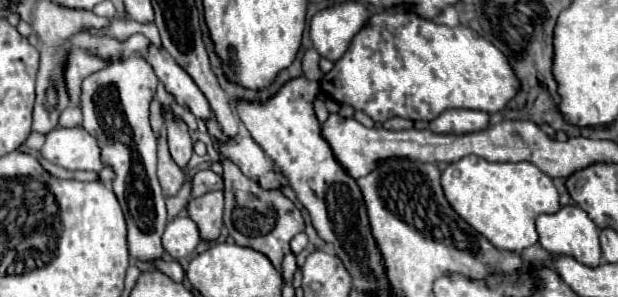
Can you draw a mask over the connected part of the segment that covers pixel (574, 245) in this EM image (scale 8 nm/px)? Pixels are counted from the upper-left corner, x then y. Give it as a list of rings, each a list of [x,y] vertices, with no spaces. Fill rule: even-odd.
[[[563,206],[555,214],[543,214],[537,218],[539,244],[551,254],[567,254],[579,260],[585,266],[601,264],[601,246],[599,246],[599,228],[579,206]]]

